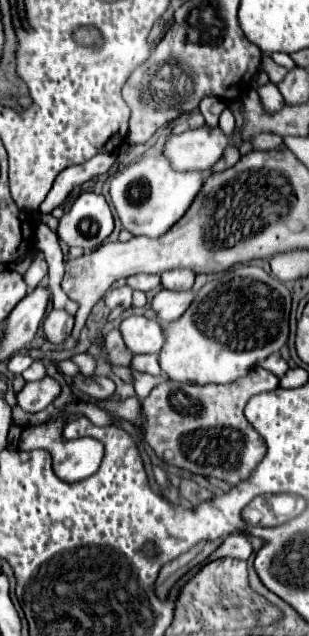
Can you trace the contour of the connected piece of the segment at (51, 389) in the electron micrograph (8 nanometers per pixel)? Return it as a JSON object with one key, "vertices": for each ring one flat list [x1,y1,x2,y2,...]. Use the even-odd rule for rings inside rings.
{"vertices":[[44,377,42,381,26,383,16,395,18,405,28,413,38,413,46,409,62,391,62,385,54,377]]}

